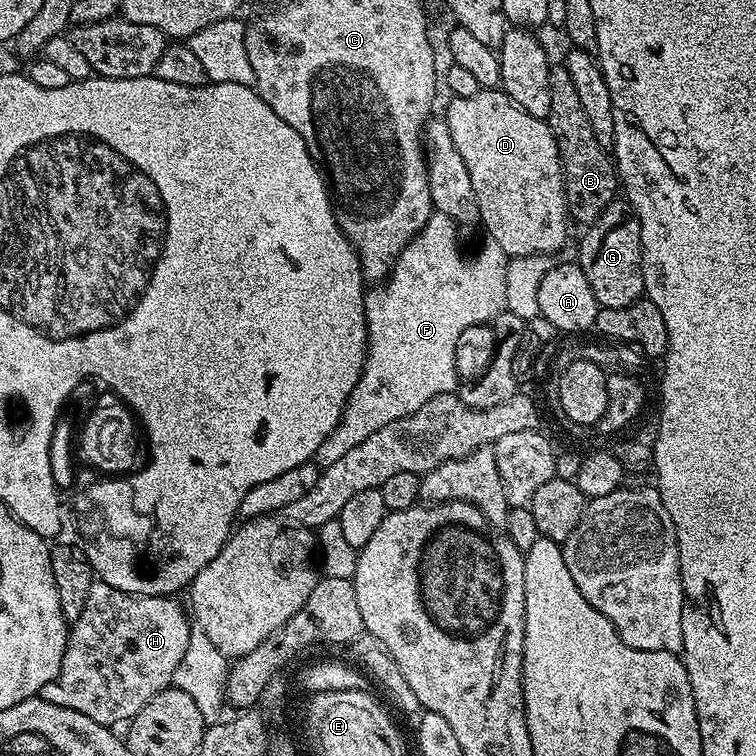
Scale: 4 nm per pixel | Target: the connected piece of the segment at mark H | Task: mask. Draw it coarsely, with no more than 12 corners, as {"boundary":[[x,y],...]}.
{"boundary":[[96,578],[46,702],[131,721],[194,628],[172,596]]}

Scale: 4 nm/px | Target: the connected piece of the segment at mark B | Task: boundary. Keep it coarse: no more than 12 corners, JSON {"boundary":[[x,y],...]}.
{"boundary":[[563,66],[546,117],[568,215],[592,224],[618,196],[609,149]]}

